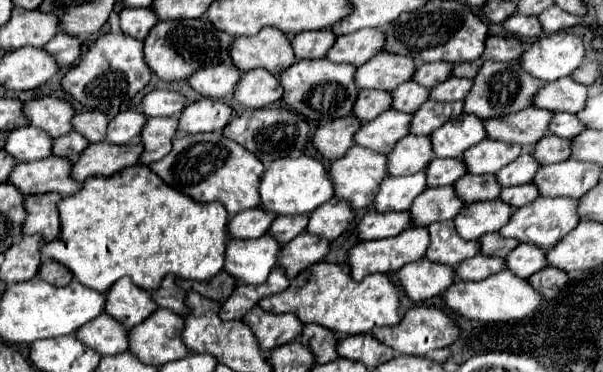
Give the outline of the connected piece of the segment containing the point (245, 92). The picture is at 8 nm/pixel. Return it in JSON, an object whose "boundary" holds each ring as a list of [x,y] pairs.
{"boundary":[[[265,68],[245,72],[235,90],[235,98],[247,108],[261,108],[275,104],[277,100],[281,100],[281,96],[283,88],[279,84],[279,76],[271,74]]]}

